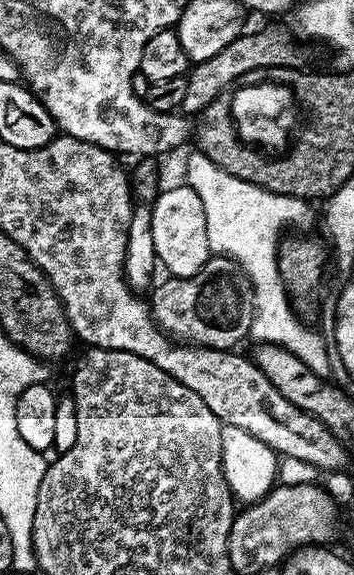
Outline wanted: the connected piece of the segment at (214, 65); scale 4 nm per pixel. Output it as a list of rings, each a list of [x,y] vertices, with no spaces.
[[[277,25],[255,31],[252,35],[240,33],[236,39],[229,41],[221,53],[209,57],[209,61],[201,61],[190,68],[187,75],[187,92],[181,108],[182,114],[194,116],[201,112],[219,95],[224,94],[234,79],[242,75],[250,76],[254,71],[261,68],[289,66],[300,68],[304,63],[302,51],[289,41],[286,33]]]

